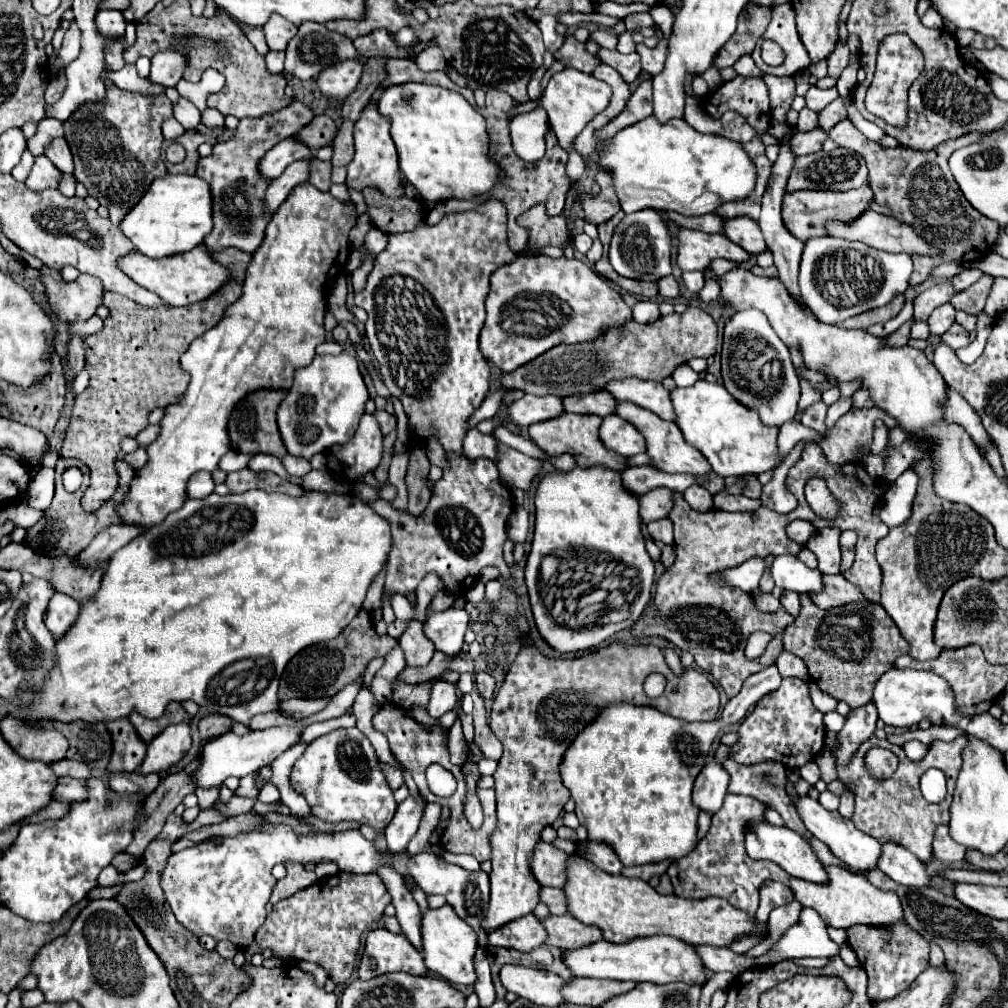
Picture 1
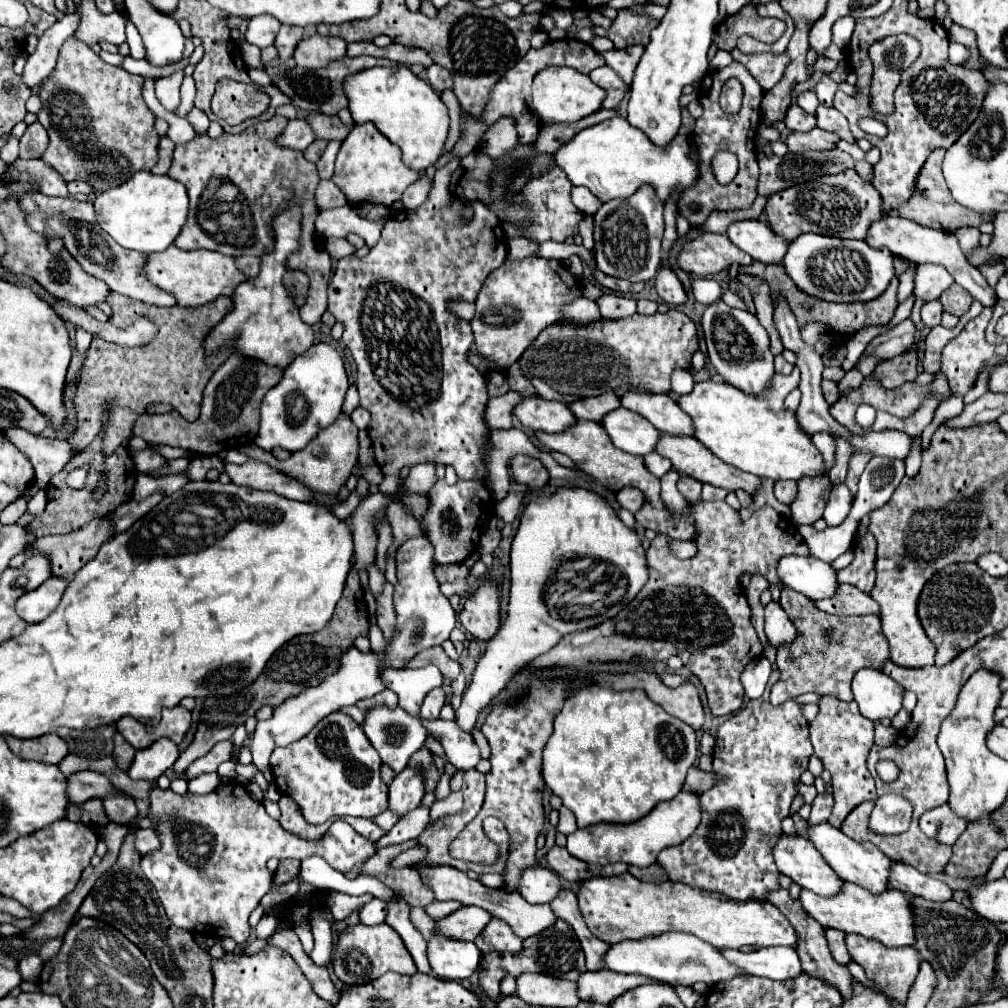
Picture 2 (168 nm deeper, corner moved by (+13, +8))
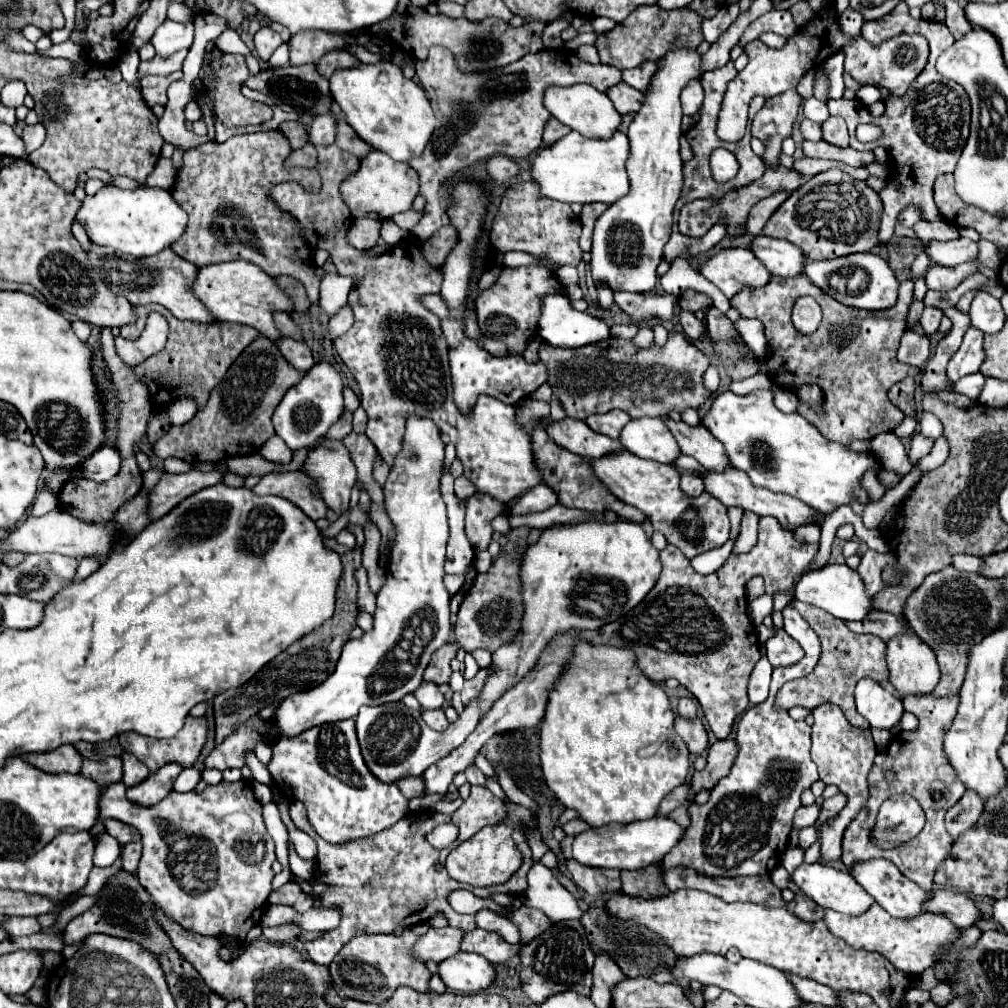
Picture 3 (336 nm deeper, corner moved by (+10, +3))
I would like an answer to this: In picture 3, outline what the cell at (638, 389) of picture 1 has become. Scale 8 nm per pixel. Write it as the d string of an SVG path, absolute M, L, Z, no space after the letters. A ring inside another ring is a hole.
M668 416L662 418L674 438L678 440L678 446L682 454L694 456L706 470L726 470L732 464L728 462L728 454L724 454L724 444L716 440L708 428L704 426L688 426L684 422L674 422Z

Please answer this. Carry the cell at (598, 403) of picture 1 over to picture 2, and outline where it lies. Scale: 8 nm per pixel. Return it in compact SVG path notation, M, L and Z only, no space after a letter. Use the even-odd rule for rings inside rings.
M603 393L597 397L585 397L581 401L573 401L573 405L569 405L571 413L577 419L591 419L591 421L601 421L601 417L613 409L617 409L619 397L615 393Z

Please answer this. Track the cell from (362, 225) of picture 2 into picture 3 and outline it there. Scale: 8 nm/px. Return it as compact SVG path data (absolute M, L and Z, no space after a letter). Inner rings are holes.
M388 222L382 226L382 240L388 244L388 246L398 246L402 240L408 240L410 234L402 228L398 228L396 224Z

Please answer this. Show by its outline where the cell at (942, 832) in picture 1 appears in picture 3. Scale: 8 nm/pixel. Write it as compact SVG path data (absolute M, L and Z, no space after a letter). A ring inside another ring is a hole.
M966 790L960 802L946 814L946 828L950 836L958 838L962 832L972 828L980 818L982 810L984 810L984 800L978 794L972 794L972 790Z

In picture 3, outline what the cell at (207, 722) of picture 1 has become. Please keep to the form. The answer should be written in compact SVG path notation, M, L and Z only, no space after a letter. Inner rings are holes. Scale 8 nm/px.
M326 538L324 546L328 546L330 550L336 550L336 554L340 554L340 560L342 560L342 576L340 576L338 590L336 590L334 616L330 620L326 620L322 626L318 626L316 630L312 630L310 634L298 638L288 650L284 650L272 662L268 662L250 682L246 682L244 686L226 690L214 698L216 744L220 744L226 736L234 734L240 724L244 724L250 716L258 714L264 706L280 704L286 696L290 696L294 692L310 690L312 686L322 684L334 672L334 666L340 658L342 646L348 642L348 634L356 626L356 614L358 614L356 592L358 592L358 586L356 586L354 572L360 568L362 560L360 560L360 550L348 550L346 546L340 546L334 538Z

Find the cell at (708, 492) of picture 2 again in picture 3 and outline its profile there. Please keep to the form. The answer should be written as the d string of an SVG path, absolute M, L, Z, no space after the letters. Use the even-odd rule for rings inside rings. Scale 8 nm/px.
M630 452L608 454L598 460L590 460L590 464L596 476L618 500L642 510L650 518L654 530L660 530L670 544L678 546L684 552L688 560L712 548L718 548L728 540L730 522L726 506L708 492L702 492L698 498L688 498L678 486L680 474L674 466L644 460Z

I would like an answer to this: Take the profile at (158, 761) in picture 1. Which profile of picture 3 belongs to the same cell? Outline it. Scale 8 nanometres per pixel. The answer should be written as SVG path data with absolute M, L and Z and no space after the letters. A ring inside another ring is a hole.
M166 764L162 766L158 772L150 774L148 780L140 782L138 786L132 786L126 790L126 798L130 802L136 802L140 806L154 806L160 800L164 800L166 794L172 792L174 780L180 774L180 766L178 764Z

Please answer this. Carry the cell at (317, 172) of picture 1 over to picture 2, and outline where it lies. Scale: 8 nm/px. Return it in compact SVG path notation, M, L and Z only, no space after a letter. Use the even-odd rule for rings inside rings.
M275 115L269 121L259 121L237 135L223 133L217 139L197 135L193 141L175 147L169 177L181 181L189 193L189 219L175 239L175 245L187 251L209 249L231 257L261 257L273 249L271 217L277 213L277 209L283 209L289 199L295 199L303 207L303 235L301 249L289 257L287 265L291 269L305 271L311 279L309 297L301 307L301 319L315 325L327 311L331 257L327 251L321 253L313 243L315 217L319 215L313 199L319 183L315 163L307 161L303 153L275 145L277 133L281 133L287 123L287 117Z

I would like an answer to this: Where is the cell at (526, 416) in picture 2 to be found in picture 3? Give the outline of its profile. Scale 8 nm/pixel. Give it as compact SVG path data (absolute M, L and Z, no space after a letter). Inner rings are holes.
M566 418L562 422L552 422L548 426L548 434L556 440L558 446L562 446L578 456L590 458L590 460L602 458L604 454L614 454L614 452L624 450L624 446L618 440L598 434L590 426L586 426L586 422L580 422L574 418Z

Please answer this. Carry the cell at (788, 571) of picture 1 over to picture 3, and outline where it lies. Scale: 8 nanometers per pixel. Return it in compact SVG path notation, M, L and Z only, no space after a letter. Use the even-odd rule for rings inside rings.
M828 564L822 570L808 572L802 576L802 580L796 586L796 600L818 606L826 610L828 614L842 618L842 620L864 620L870 612L874 612L872 596L866 592L866 586L860 578L860 574L846 564Z

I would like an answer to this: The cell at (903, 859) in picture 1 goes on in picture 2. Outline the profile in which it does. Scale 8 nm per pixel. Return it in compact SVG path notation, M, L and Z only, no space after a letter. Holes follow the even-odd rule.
M891 861L889 879L893 889L899 889L907 895L919 895L929 901L947 901L953 897L953 889L947 887L943 881L923 875L921 871L905 865L903 861Z

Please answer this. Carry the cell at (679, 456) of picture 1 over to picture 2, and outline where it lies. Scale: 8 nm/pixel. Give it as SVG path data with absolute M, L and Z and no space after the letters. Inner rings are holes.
M661 433L661 441L657 441L657 449L655 453L667 457L673 463L673 469L677 473L685 473L689 477L695 477L701 483L711 483L715 487L723 487L727 491L737 491L737 489L745 489L747 493L755 493L757 485L761 483L761 479L757 475L749 475L741 469L735 469L733 465L723 463L719 457L715 457L705 445L701 445L695 437L677 437L671 433Z

